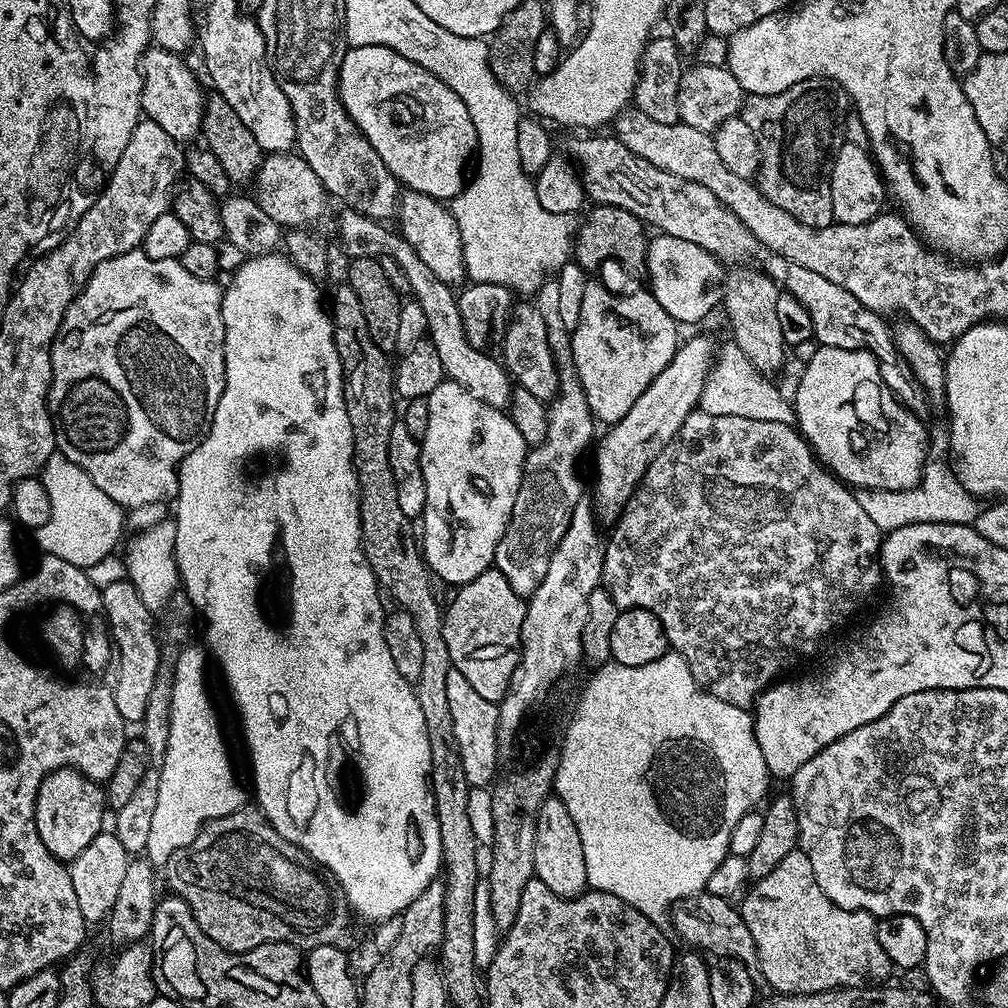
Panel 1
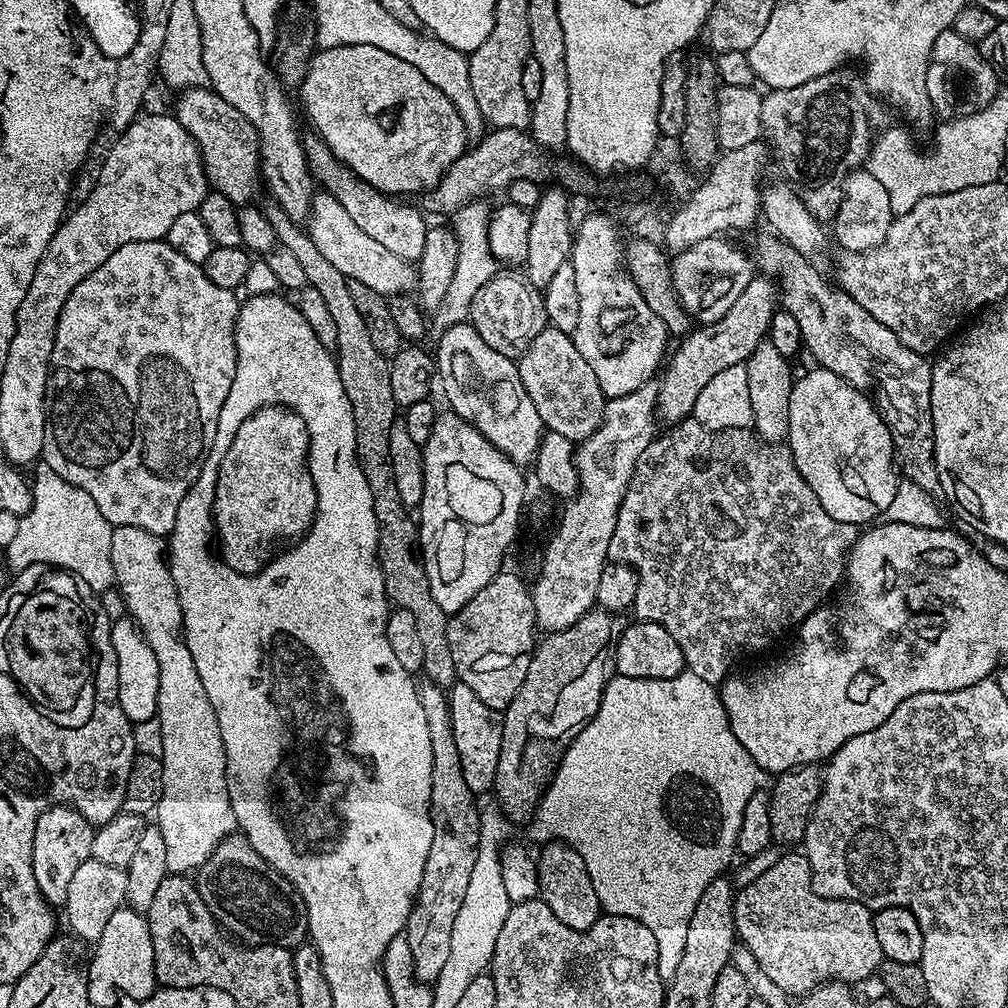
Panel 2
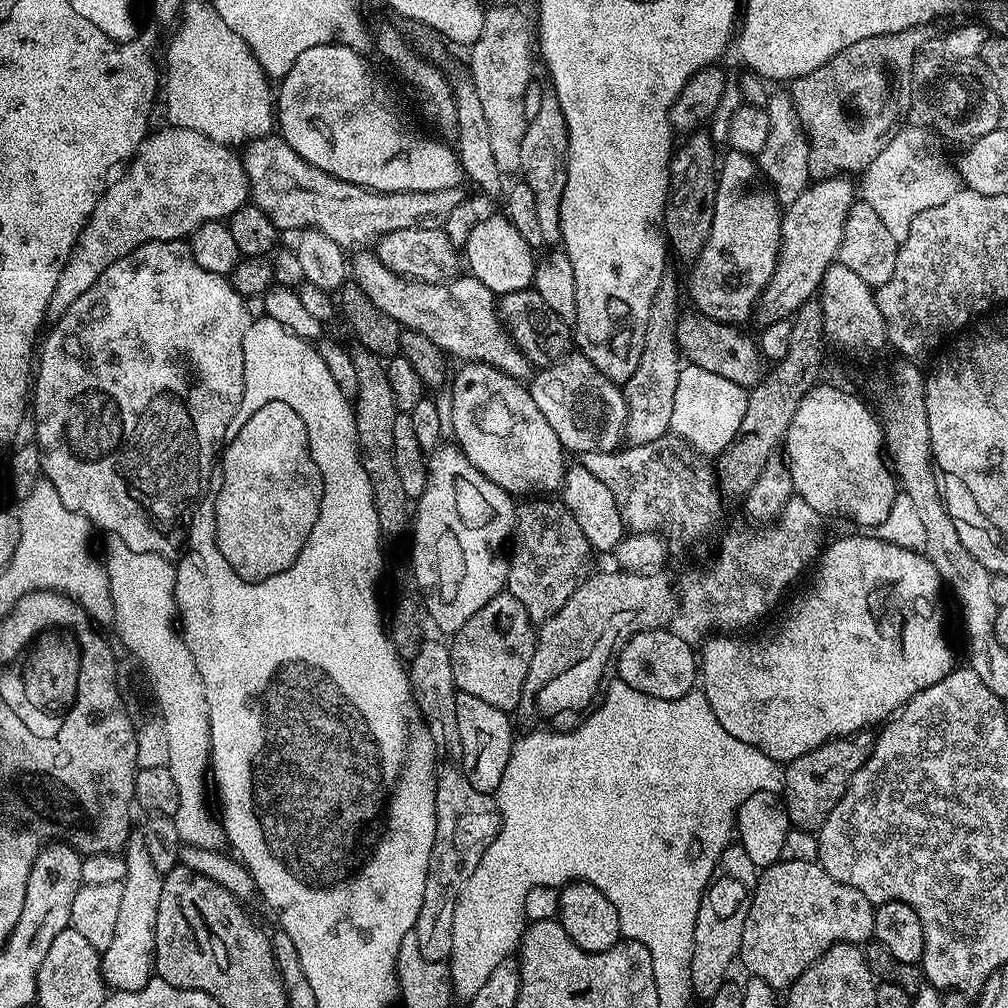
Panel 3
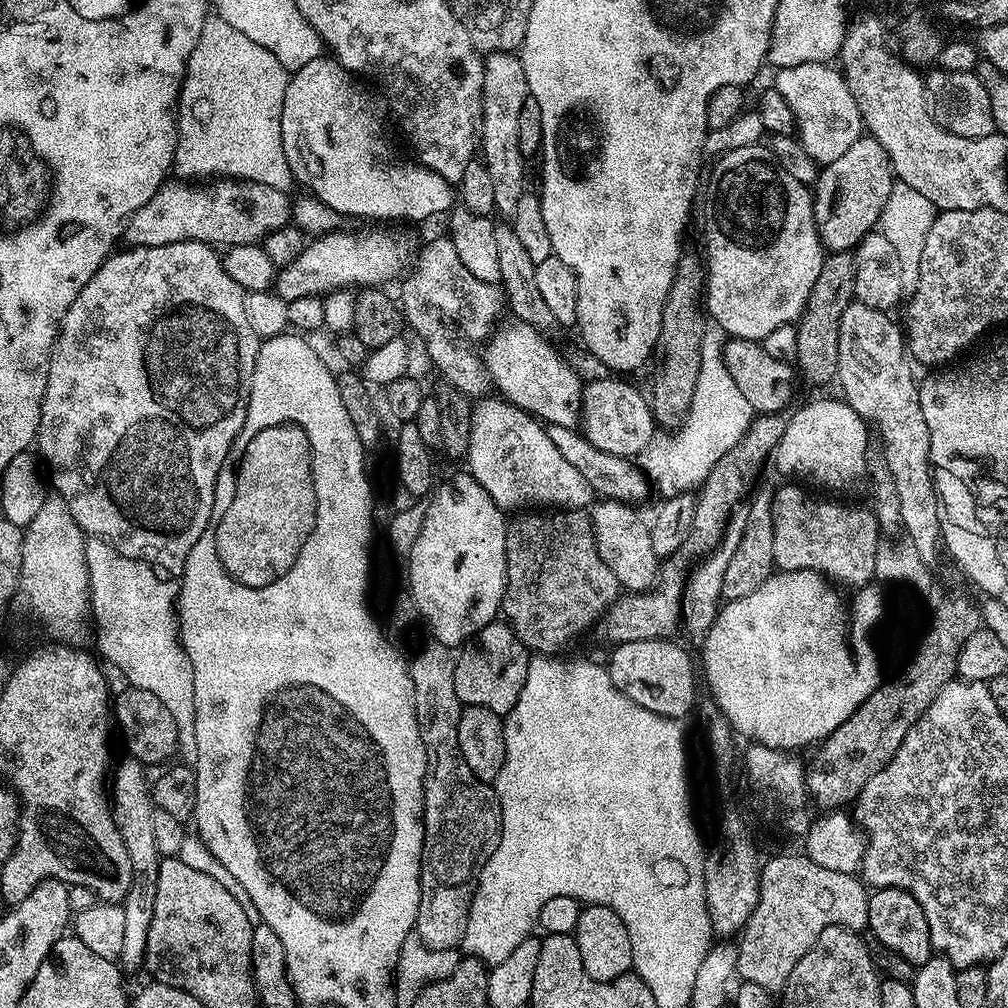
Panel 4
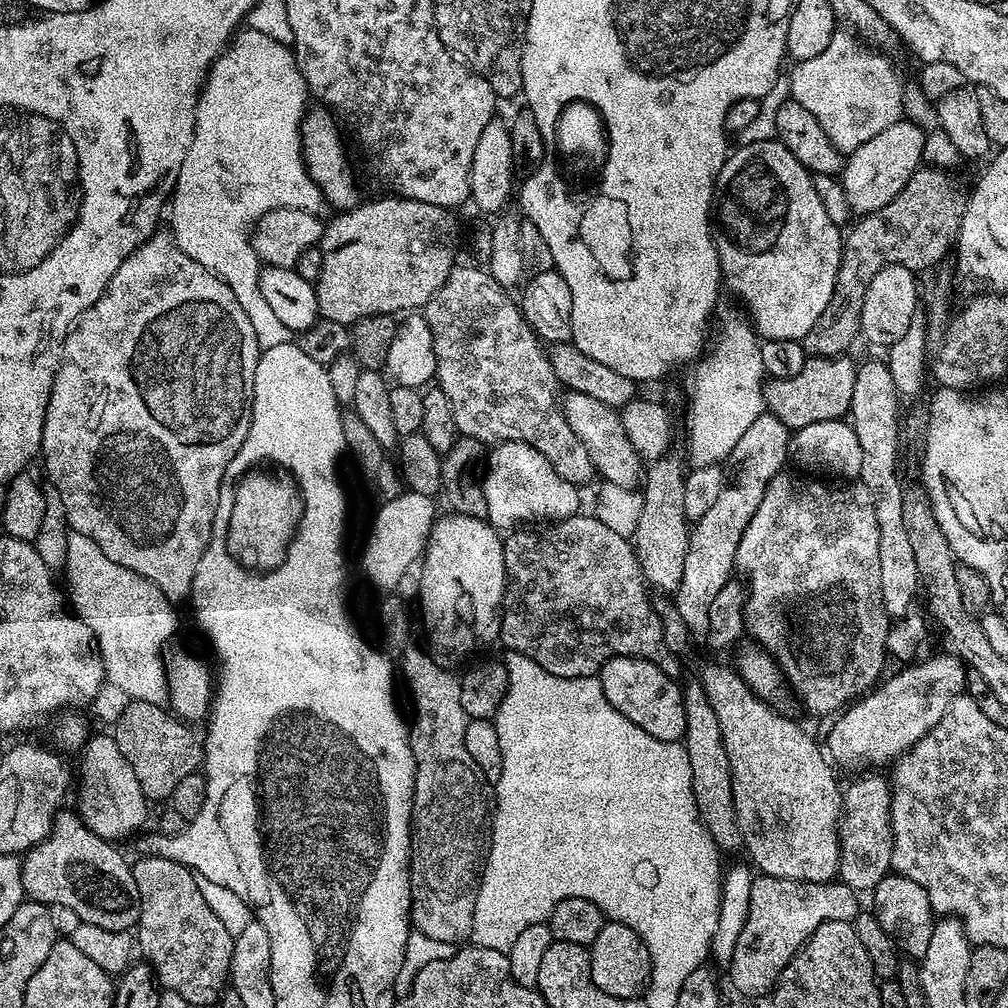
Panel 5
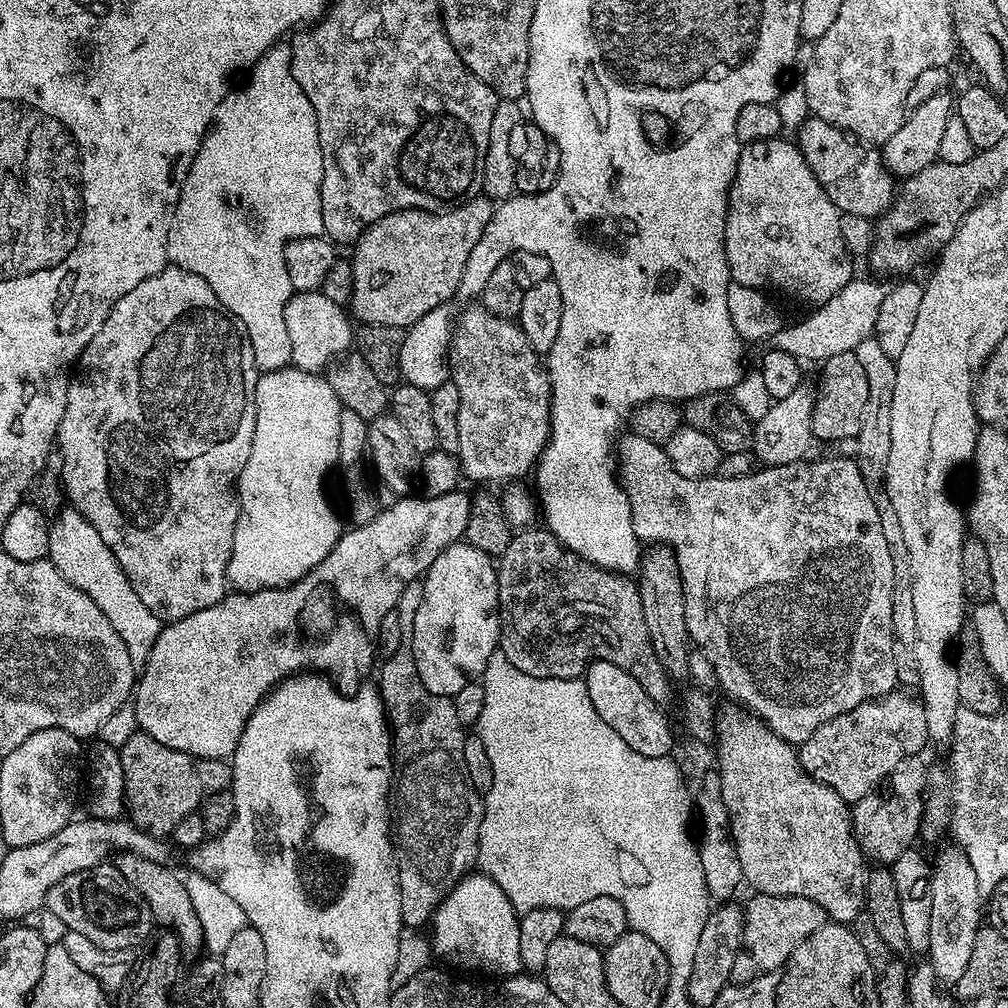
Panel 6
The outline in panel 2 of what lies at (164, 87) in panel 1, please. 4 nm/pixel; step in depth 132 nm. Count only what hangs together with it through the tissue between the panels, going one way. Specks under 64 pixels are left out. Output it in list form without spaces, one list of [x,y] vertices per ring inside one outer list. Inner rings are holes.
[[[196,86],[177,96],[180,97],[174,109],[176,121],[199,146],[200,159],[204,161],[204,171],[208,173],[211,187],[230,198],[232,204],[251,205],[256,200],[256,191],[262,188],[260,139],[254,126],[250,126],[250,122],[246,122],[246,118],[242,118],[242,114],[238,114],[238,110],[234,110],[234,106],[211,87]]]

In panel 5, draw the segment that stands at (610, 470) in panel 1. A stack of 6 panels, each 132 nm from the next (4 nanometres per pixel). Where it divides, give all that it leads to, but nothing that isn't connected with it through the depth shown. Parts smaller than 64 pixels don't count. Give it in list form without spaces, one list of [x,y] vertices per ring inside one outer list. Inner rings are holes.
[[[907,118],[895,120],[886,130],[874,134],[870,142],[862,142],[858,150],[847,153],[838,179],[844,188],[846,202],[857,217],[882,210],[886,202],[898,198],[898,190],[922,167],[925,129]]]

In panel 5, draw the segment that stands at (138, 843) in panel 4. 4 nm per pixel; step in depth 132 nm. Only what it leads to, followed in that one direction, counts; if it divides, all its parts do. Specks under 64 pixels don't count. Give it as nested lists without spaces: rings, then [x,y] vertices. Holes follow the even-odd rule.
[[[89,735],[79,756],[80,772],[78,768],[78,787],[75,789],[77,800],[74,808],[80,820],[91,832],[109,842],[121,842],[120,840],[132,835],[135,837],[141,831],[139,828],[148,820],[150,804],[144,797],[133,767],[118,750],[114,736]]]

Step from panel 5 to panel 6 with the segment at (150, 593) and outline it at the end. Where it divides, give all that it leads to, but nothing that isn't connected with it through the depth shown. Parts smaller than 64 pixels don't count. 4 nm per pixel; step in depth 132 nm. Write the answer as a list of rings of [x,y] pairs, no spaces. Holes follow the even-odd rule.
[[[71,506],[61,510],[48,528],[47,559],[52,561],[52,565],[56,567],[58,574],[62,574],[62,578],[66,578],[66,582],[78,586],[78,590],[82,590],[82,594],[89,596],[94,606],[98,606],[98,610],[106,614],[110,626],[118,630],[118,638],[122,638],[122,642],[126,644],[130,658],[137,666],[143,665],[158,638],[162,621],[150,614],[146,606],[142,606],[142,598],[134,594],[134,586],[130,586],[110,546],[102,542],[98,530],[94,530],[94,526],[90,526],[90,522],[86,522],[86,518],[82,518],[82,514],[78,514],[78,510]]]

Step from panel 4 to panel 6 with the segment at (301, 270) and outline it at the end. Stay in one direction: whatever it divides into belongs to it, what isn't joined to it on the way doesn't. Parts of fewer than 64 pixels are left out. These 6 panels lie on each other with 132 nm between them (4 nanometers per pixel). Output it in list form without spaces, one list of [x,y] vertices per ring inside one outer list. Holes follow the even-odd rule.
[[[481,194],[457,208],[449,208],[447,212],[423,212],[411,208],[391,212],[386,214],[386,218],[369,224],[351,249],[351,315],[357,321],[360,319],[361,325],[381,324],[407,330],[411,324],[418,322],[418,318],[422,318],[422,314],[430,314],[430,310],[448,304],[456,296],[462,282],[462,270],[466,270],[466,261],[470,259],[478,238],[482,238],[482,230],[490,226],[493,207],[493,201]]]

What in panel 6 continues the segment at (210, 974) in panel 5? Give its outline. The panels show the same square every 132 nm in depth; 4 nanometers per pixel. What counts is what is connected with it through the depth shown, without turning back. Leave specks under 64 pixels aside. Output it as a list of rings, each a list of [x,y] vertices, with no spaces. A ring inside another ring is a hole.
[[[122,852],[115,857],[114,866],[124,875],[129,886],[143,898],[146,906],[150,906],[153,921],[171,933],[181,949],[204,948],[202,922],[198,920],[198,914],[194,914],[194,902],[190,902],[190,894],[183,879],[179,875],[176,877],[168,864],[150,862],[146,858],[138,858],[138,854]]]

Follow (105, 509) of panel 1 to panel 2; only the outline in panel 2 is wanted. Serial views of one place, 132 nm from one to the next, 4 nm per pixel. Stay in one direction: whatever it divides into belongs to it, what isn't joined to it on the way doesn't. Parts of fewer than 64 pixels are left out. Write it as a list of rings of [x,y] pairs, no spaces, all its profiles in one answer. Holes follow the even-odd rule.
[[[42,462],[35,465],[36,477],[30,480],[32,489],[32,505],[25,516],[20,517],[18,531],[14,542],[10,542],[6,549],[8,564],[12,570],[19,570],[31,564],[50,564],[53,568],[65,568],[68,572],[75,572],[83,583],[87,584],[93,592],[103,594],[108,587],[113,587],[114,573],[112,571],[112,529],[113,525],[108,523],[106,518],[102,518],[102,510],[78,486],[66,482],[50,466]]]

